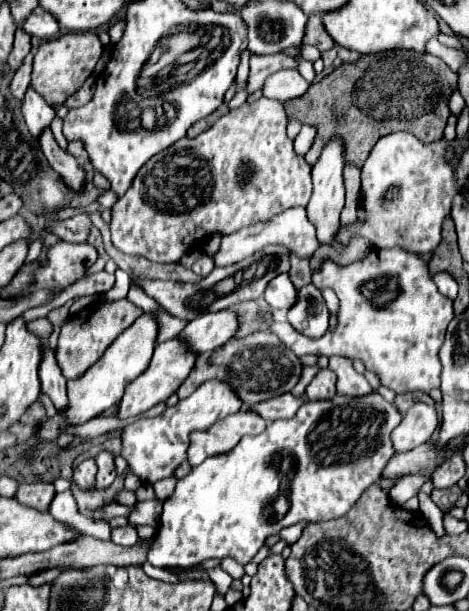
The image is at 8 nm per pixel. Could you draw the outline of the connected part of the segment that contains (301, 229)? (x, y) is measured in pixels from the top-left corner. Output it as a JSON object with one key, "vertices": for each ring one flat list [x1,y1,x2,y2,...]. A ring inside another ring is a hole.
{"vertices":[[293,207,269,219,269,223,255,223,253,227,245,227,241,231,235,231,233,235,225,235,221,241,221,249,215,255,211,255,211,259,215,267,227,267,247,259,249,255,253,255,255,251,261,251,261,247,267,247,267,245,283,245,283,247,289,247,289,251,295,253,297,257,311,259,311,255,319,249,319,243,317,243,317,231,313,231,313,225,309,223,307,209]]}

